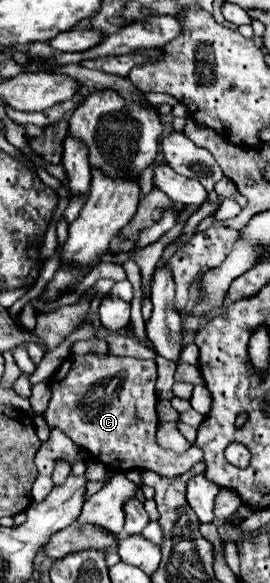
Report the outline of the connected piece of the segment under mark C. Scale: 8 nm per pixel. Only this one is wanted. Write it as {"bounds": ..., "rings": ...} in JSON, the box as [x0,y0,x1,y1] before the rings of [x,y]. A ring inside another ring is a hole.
{"bounds":[43,354,203,478],"rings":[[[93,354],[67,356],[49,382],[53,394],[43,416],[51,428],[61,428],[75,444],[87,450],[107,470],[127,472],[135,468],[175,478],[201,462],[203,454],[195,444],[185,454],[169,452],[157,444],[155,380],[157,366],[153,360],[117,358],[111,354],[107,354],[105,358],[97,358]],[[87,394],[95,396],[91,396],[89,400]]]}

